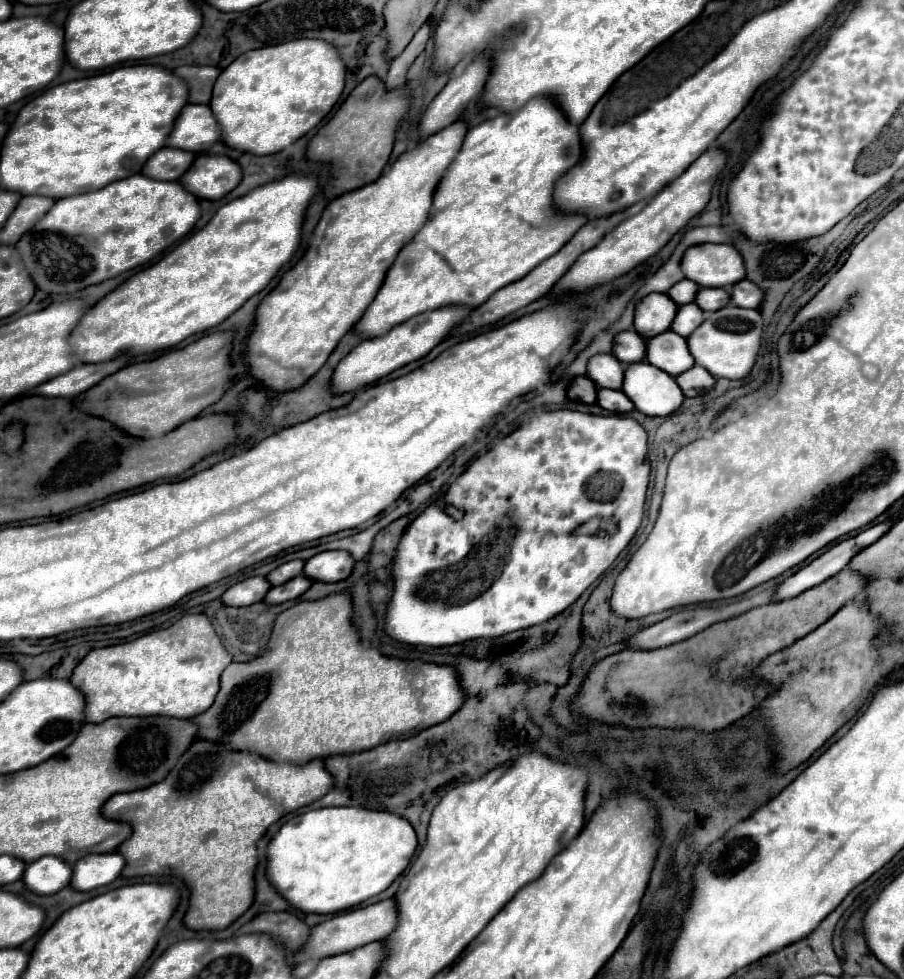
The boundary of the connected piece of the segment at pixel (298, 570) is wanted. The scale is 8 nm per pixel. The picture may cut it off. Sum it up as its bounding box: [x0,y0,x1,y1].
[266,559,304,585]

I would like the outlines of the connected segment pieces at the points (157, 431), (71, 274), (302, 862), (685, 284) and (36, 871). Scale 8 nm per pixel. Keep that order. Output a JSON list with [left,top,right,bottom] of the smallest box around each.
[[74,333,232,437],[16,175,200,293],[266,807,418,913],[668,279,700,305],[22,857,70,895]]

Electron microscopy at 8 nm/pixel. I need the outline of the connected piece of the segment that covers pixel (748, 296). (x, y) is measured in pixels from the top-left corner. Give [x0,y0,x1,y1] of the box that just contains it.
[730,279,764,309]

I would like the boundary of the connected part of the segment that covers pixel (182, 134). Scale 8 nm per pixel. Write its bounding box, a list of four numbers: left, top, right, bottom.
[166,105,220,153]

